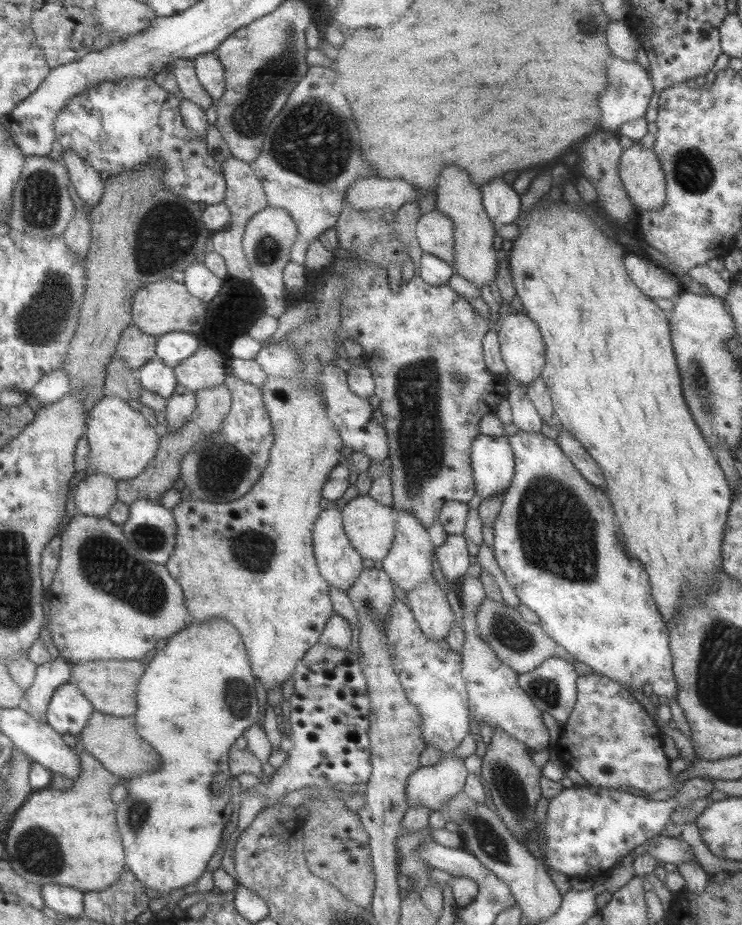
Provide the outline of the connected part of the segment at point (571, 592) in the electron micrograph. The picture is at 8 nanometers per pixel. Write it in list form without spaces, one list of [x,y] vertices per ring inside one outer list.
[[[517,431],[517,433],[506,436],[509,446],[514,454],[514,474],[511,484],[507,487],[507,491],[503,494],[503,500],[498,515],[492,522],[493,528],[493,552],[497,566],[504,572],[505,578],[511,588],[515,591],[518,599],[529,610],[532,610],[539,618],[538,624],[545,631],[549,638],[555,641],[561,648],[564,648],[575,660],[583,662],[593,670],[593,672],[606,676],[621,685],[621,688],[629,690],[643,690],[643,686],[647,684],[651,688],[651,692],[655,696],[664,696],[668,700],[675,700],[677,696],[677,682],[675,675],[671,671],[671,651],[669,650],[669,635],[663,618],[657,608],[655,602],[651,600],[651,592],[649,592],[649,582],[645,572],[641,570],[641,564],[637,564],[637,560],[627,558],[625,550],[623,550],[623,540],[621,532],[615,526],[615,514],[613,508],[609,504],[609,499],[605,492],[601,489],[589,484],[581,473],[573,466],[573,463],[565,453],[557,446],[553,435],[545,436],[544,433],[529,433],[525,431]]]

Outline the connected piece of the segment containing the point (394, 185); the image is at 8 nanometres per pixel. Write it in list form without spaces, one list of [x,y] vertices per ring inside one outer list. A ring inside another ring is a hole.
[[[359,178],[347,189],[345,204],[357,210],[385,208],[397,210],[405,202],[415,200],[417,190],[399,178]]]

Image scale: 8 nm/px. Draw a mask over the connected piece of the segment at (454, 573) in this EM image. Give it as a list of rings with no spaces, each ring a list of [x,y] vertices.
[[[448,534],[441,546],[434,548],[434,556],[440,570],[450,582],[456,578],[463,578],[469,568],[467,544],[463,534]]]

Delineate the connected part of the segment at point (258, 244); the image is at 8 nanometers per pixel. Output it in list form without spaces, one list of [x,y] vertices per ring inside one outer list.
[[[265,206],[247,221],[241,241],[243,254],[249,271],[251,272],[250,282],[252,286],[263,296],[264,314],[278,319],[287,308],[286,290],[282,280],[283,268],[290,262],[290,250],[297,239],[297,226],[293,218],[283,210],[273,206]]]

